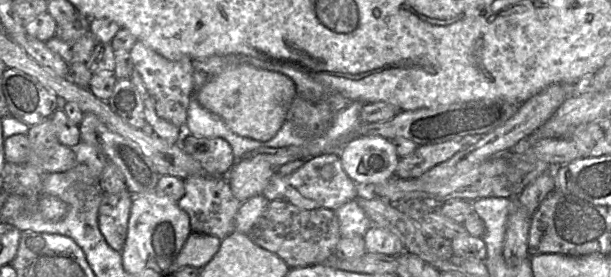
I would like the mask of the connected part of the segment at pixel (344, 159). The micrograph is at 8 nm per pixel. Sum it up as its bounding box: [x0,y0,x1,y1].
[339,136,400,186]

